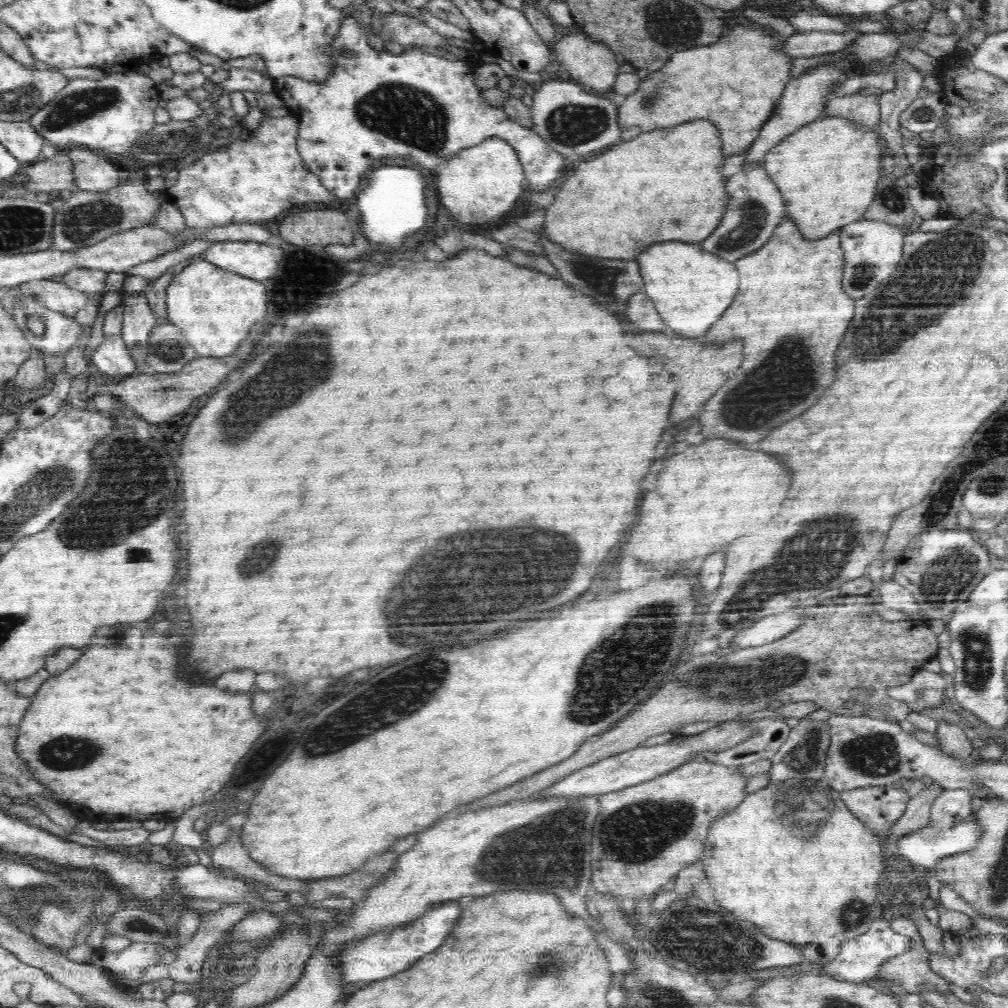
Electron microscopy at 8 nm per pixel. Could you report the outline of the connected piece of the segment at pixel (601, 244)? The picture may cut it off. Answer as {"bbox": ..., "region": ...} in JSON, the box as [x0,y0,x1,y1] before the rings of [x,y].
{"bbox":[541,120,728,260],"region":[[[694,120],[632,139],[619,142],[573,167],[576,172],[560,184],[562,188],[554,202],[543,212],[541,232],[548,240],[568,252],[592,258],[632,260],[650,244],[670,241],[700,244],[714,232],[726,210],[725,182],[728,180],[721,172],[726,158],[721,152],[724,145],[716,126],[707,120]]]}

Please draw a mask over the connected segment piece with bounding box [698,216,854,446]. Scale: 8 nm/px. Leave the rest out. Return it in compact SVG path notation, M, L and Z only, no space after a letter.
M784 216L782 222L778 224L776 230L774 230L772 238L764 244L762 248L758 248L756 252L746 254L742 256L740 260L734 262L735 267L740 275L740 284L738 292L731 305L727 308L728 312L724 311L724 314L718 319L718 322L708 329L706 336L700 336L698 340L702 340L706 346L722 346L734 338L742 340L744 342L744 360L740 364L740 368L736 372L732 372L732 380L726 382L726 386L722 386L706 404L704 404L704 412L698 416L698 422L702 424L702 436L704 438L728 438L728 440L734 440L742 446L750 446L754 442L760 442L764 436L768 436L776 426L784 424L786 420L790 418L796 418L798 414L802 414L804 410L808 410L818 398L820 394L830 388L832 380L834 380L834 370L836 370L836 362L834 362L834 354L838 350L838 344L854 316L854 300L850 296L846 296L846 292L842 290L842 275L843 275L843 260L844 253L840 246L840 229L838 231L831 232L830 235L818 240L806 240L797 230L797 226L793 223L793 220L789 216Z

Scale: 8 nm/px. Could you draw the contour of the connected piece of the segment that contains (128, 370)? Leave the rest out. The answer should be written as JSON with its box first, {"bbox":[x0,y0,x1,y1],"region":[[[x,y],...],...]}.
{"bbox":[92,340,137,379],"region":[[[104,340],[92,354],[92,362],[96,368],[109,379],[121,379],[137,372],[135,361],[130,357],[124,340]]]}

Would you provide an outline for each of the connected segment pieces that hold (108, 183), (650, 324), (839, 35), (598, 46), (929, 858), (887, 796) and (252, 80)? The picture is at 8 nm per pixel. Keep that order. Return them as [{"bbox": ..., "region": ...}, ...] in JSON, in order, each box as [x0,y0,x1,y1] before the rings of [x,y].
[{"bbox":[68,145,121,191],"region":[[[76,145],[69,150],[68,156],[75,185],[80,190],[107,191],[121,183],[120,168],[102,160],[90,149]]]},{"bbox":[626,287,666,332],"region":[[[644,287],[628,298],[626,316],[630,318],[632,324],[636,324],[640,330],[646,332],[662,332],[666,328],[659,312],[655,309],[654,302],[645,293]]]},{"bbox":[783,32,861,58],"region":[[[798,32],[783,38],[783,51],[791,58],[844,51],[861,35],[860,32]]]},{"bbox":[554,29,621,95],"region":[[[577,29],[558,40],[554,46],[554,52],[556,52],[556,58],[561,64],[560,69],[569,72],[576,83],[580,83],[586,89],[602,95],[613,90],[614,81],[620,74],[618,67],[621,60],[612,49],[604,47],[602,43],[598,43],[582,30]]]},{"bbox":[898,818,982,869],"region":[[[971,818],[947,830],[936,831],[926,826],[898,842],[899,854],[911,866],[920,864],[932,869],[942,858],[972,851],[982,834],[981,826]]]},{"bbox":[841,786,911,834],"region":[[[869,786],[841,792],[850,811],[874,834],[886,832],[904,815],[911,797],[896,786]]]},{"bbox":[218,67,274,93],"region":[[[230,67],[229,74],[226,79],[218,83],[228,92],[250,90],[254,93],[268,93],[274,91],[273,80],[266,78],[260,72],[256,72],[246,68]]]}]

